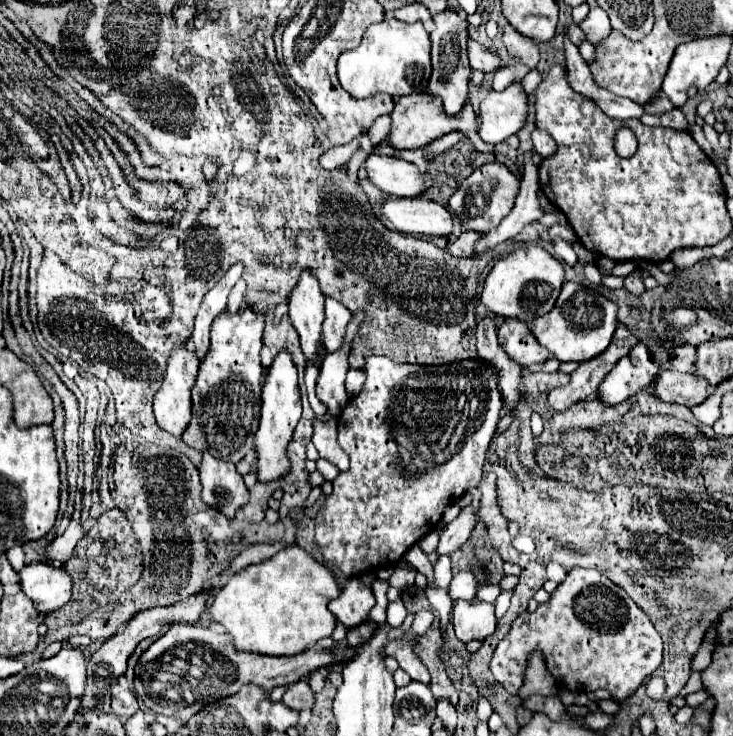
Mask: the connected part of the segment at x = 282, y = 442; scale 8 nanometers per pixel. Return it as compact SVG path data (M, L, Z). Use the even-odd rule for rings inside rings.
M288 352L278 354L272 368L266 374L262 386L262 406L260 406L260 426L254 436L256 450L256 476L260 482L274 482L290 472L290 460L286 448L294 434L294 428L300 420L302 404L300 404L300 388L298 388L298 372L290 360Z

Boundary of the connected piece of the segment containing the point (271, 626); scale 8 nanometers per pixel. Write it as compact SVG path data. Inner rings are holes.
M292 544L276 556L234 574L216 594L210 614L214 622L220 622L234 636L238 650L268 656L294 656L334 632L336 618L328 610L328 602L338 598L340 590L332 570L298 544Z

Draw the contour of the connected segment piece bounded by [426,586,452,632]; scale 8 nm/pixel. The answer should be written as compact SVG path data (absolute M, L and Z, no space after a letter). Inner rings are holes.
M426 586L426 596L430 600L430 604L438 610L440 614L440 624L442 624L442 632L444 632L444 626L448 624L448 618L450 618L450 608L452 608L452 600L446 592L436 592L432 590L430 586Z

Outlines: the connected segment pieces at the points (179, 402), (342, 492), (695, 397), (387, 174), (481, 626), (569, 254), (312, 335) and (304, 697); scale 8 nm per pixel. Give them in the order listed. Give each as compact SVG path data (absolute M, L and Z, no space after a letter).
M186 346L174 348L170 360L168 360L168 370L166 370L166 378L162 382L162 388L156 392L154 396L154 416L156 422L162 430L166 430L168 434L172 434L174 438L180 438L186 430L186 426L190 424L190 416L192 416L192 400L190 400L190 390L194 386L194 378L198 376L198 358L196 354Z
M370 356L364 370L366 384L362 392L348 400L338 418L338 442L350 456L350 468L332 480L334 492L316 516L320 552L326 562L346 576L394 568L410 546L436 530L444 508L478 486L490 440L504 414L494 368L476 370L476 364L468 360L446 366L416 366Z
M662 372L658 382L654 384L654 392L664 402L684 404L688 408L702 404L710 396L710 382L706 378L698 378L694 374L680 374L680 372Z
M372 154L366 160L368 178L386 194L396 198L416 198L432 188L432 178L416 164L402 158Z
M458 600L454 606L454 630L460 642L470 640L484 640L486 636L494 634L496 618L494 618L494 604L474 600Z
M556 238L556 240L554 240L554 252L556 252L556 256L558 256L560 260L564 260L564 262L570 264L570 266L574 266L574 264L578 262L578 256L576 256L576 252L572 250L572 246L570 246L566 240L562 240L562 238Z
M304 272L296 284L290 302L288 316L300 336L302 354L308 364L320 366L326 352L322 350L322 322L324 322L324 294L320 292L318 280Z
M304 680L288 686L288 690L286 690L282 700L284 700L286 706L290 706L290 708L294 708L298 712L314 708L314 692L310 690L310 686Z

